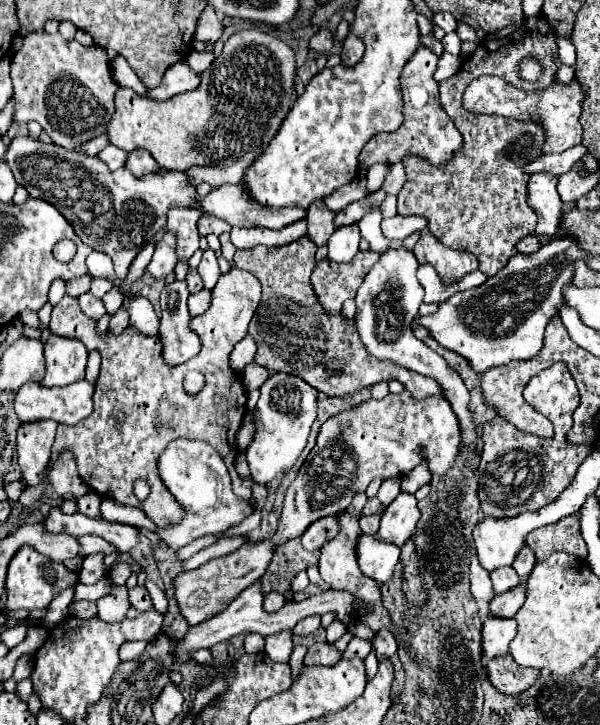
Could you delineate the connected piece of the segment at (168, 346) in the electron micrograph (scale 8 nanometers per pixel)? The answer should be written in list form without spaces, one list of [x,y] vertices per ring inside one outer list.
[[[171,282],[161,290],[161,328],[159,336],[163,342],[163,360],[169,366],[191,360],[201,350],[201,340],[189,330],[187,312],[187,282]]]

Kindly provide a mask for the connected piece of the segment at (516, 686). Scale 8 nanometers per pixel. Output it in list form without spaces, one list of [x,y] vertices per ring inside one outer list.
[[[509,654],[489,660],[487,670],[489,670],[489,682],[499,692],[511,696],[517,696],[517,692],[527,690],[533,684],[533,680],[537,680],[539,674],[537,668],[525,668],[515,664]]]

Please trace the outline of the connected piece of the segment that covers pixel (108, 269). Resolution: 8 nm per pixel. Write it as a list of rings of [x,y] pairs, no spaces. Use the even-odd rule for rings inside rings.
[[[91,252],[87,256],[87,268],[89,268],[91,276],[111,276],[111,280],[115,282],[115,286],[121,284],[121,280],[117,280],[113,276],[113,264],[111,264],[109,256],[105,256],[101,252]]]

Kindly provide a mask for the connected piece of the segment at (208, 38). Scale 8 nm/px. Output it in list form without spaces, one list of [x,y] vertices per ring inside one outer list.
[[[207,4],[205,10],[201,12],[199,20],[197,20],[197,30],[195,30],[193,40],[215,44],[215,42],[221,38],[221,34],[223,34],[223,24],[221,24],[219,18],[215,16],[215,10]]]

